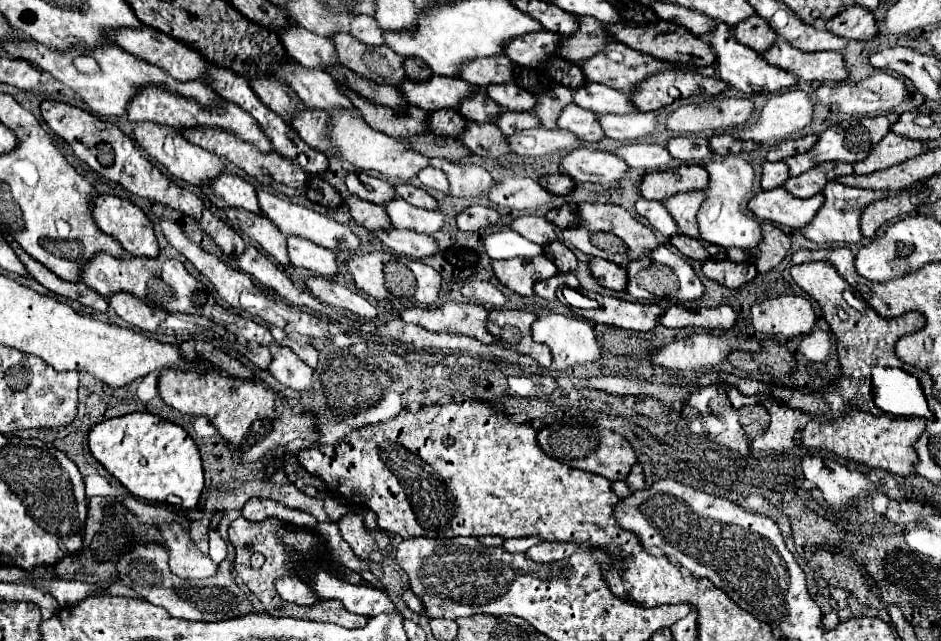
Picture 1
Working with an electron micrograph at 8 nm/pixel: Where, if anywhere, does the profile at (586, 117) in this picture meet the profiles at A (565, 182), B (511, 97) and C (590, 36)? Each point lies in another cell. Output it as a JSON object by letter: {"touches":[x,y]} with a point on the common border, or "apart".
{"A":"apart","B":"apart","C":"apart"}

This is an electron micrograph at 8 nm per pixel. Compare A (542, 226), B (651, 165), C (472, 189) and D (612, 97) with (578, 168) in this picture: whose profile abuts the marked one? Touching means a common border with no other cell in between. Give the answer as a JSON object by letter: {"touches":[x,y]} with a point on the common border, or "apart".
{"A":"apart","B":{"touches":[622,159]},"C":"apart","D":"apart"}

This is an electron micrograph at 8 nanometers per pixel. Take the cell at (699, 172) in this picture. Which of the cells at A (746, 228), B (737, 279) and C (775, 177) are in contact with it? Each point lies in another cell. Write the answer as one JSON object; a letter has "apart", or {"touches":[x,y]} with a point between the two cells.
{"A":{"touches":[707,177]},"B":"apart","C":"apart"}

